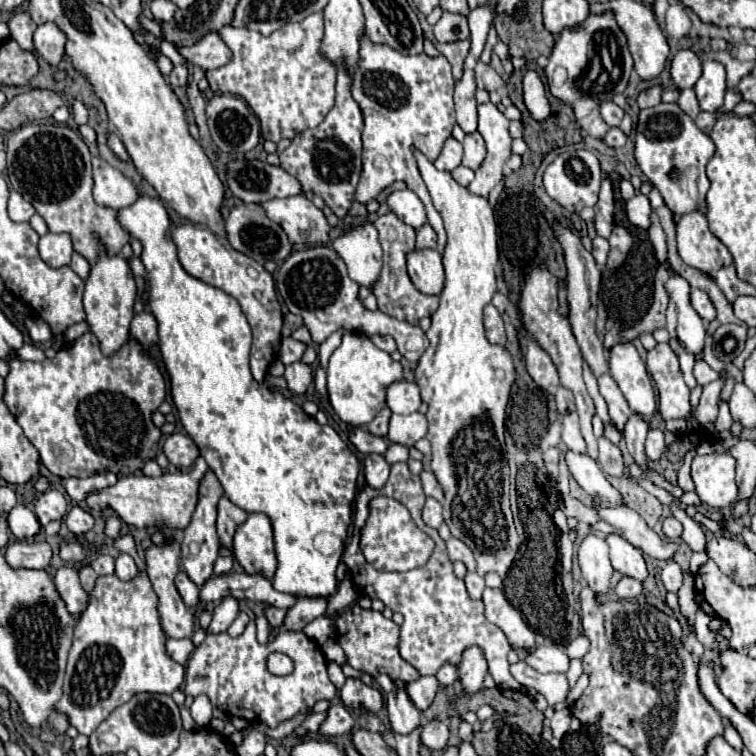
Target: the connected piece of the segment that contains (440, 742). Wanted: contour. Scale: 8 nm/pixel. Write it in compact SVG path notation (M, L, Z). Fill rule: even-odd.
M434 719L422 727L420 737L428 749L444 749L448 745L448 727L446 723Z

